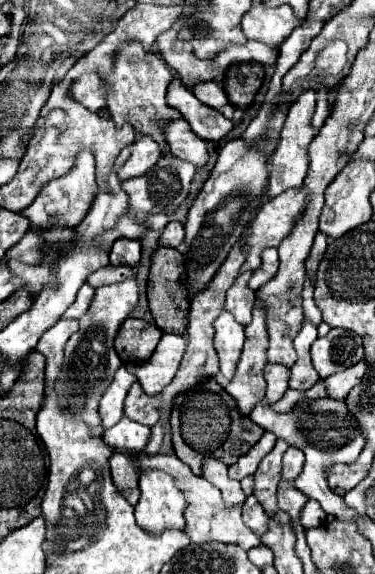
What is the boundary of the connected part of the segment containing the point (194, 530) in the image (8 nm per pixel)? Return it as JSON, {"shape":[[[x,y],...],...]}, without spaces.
{"shape":[[[157,454],[157,456],[141,456],[135,460],[137,468],[143,472],[147,466],[153,466],[153,468],[161,468],[163,472],[171,474],[177,478],[177,486],[185,492],[187,496],[187,510],[185,510],[185,534],[189,536],[189,540],[193,544],[203,544],[203,542],[221,542],[221,544],[237,544],[245,550],[251,550],[255,546],[261,546],[261,540],[259,536],[245,526],[245,522],[241,520],[241,506],[243,504],[237,504],[233,508],[227,508],[223,498],[221,498],[221,492],[219,488],[213,488],[213,484],[209,484],[203,476],[197,476],[191,472],[191,468],[187,464],[183,464],[177,456],[165,456],[165,454]]]}

